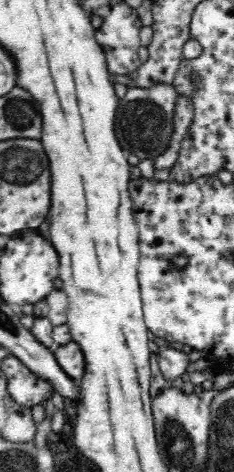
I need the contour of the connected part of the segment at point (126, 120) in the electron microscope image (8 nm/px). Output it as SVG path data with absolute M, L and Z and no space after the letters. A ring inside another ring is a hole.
M174 83L160 84L151 88L125 88L121 90L115 130L119 144L125 153L142 159L154 160L167 149L173 133L172 119L175 115L175 101L178 97Z

